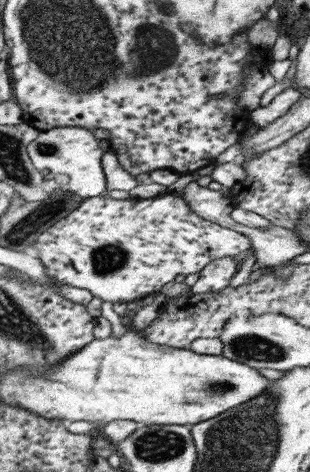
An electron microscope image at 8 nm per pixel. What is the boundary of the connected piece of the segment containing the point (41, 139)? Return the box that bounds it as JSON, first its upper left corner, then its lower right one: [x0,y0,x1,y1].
[26,127,107,199]

